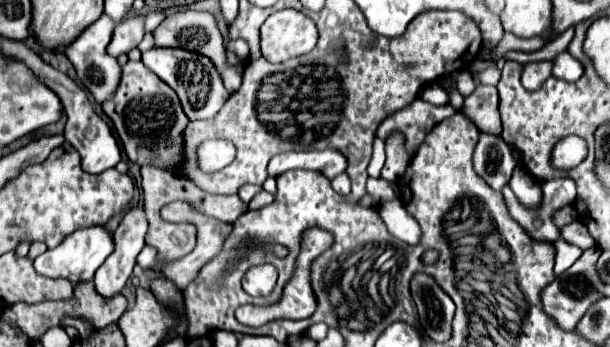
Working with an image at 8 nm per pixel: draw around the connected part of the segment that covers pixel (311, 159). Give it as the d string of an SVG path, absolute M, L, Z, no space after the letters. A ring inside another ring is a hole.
M324 149L324 151L306 151L306 153L282 153L274 156L268 164L268 174L277 177L290 169L310 169L322 171L328 179L346 171L348 161L338 149Z

